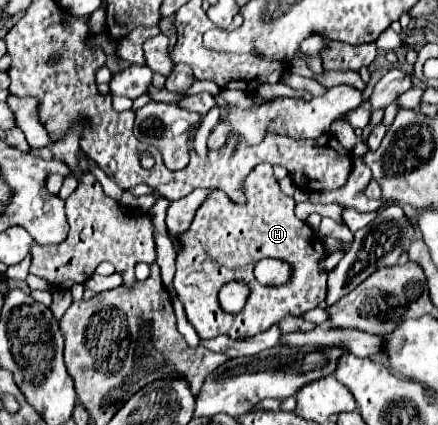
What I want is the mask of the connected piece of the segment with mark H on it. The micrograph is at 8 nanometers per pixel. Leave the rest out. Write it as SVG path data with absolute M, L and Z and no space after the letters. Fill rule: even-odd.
M259 164L245 180L245 194L247 204L237 206L219 190L211 192L199 206L191 228L179 236L181 250L177 252L173 288L199 338L219 334L229 334L231 338L255 336L287 314L313 310L325 298L327 274L319 270L319 260L325 256L323 242L305 222L295 218L295 200L279 190L273 166ZM263 258L277 258L293 268L287 286L271 288L255 280L253 268ZM231 280L243 280L251 288L249 300L239 314L225 312L217 298L221 286Z

